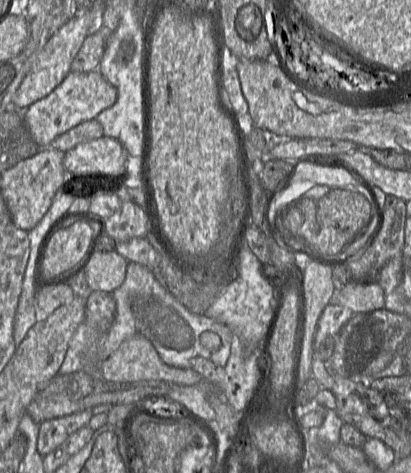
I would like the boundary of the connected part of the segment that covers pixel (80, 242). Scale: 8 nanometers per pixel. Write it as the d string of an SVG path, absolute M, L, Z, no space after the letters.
M79 221L57 231L50 239L42 263L44 278L53 278L81 263L96 236L93 223Z

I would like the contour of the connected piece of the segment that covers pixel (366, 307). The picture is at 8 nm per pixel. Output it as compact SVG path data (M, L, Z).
M351 280L343 288L334 290L330 303L348 308L353 313L370 313L384 308L385 292L377 282Z

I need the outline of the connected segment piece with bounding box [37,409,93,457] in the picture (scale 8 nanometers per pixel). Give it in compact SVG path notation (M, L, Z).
M86 409L40 423L37 438L37 451L39 454L42 457L49 454L62 444L71 434L88 425L92 416L93 410Z

